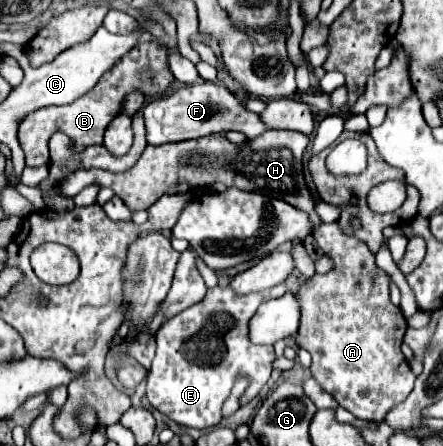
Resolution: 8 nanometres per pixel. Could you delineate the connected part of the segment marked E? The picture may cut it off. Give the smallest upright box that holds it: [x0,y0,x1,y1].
[147,287,275,429]

